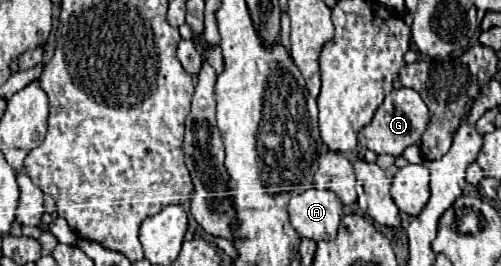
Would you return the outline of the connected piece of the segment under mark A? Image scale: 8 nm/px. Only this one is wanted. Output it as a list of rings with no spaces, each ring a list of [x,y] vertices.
[[[307,190],[289,202],[289,222],[301,238],[335,240],[343,204],[331,190]]]

